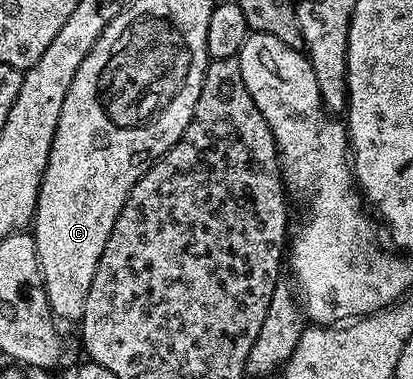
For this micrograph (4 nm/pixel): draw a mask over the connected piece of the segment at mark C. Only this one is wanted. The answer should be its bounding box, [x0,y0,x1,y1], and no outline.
[33,16,209,317]

